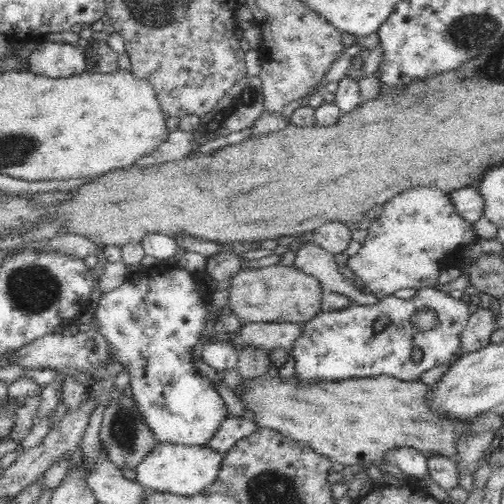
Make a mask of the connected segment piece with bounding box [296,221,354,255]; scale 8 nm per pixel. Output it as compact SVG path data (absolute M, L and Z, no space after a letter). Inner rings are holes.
M328 222L318 229L312 231L312 236L308 242L296 242L296 248L302 248L306 244L318 245L330 254L344 253L348 248L354 230L351 230L350 224L336 222Z

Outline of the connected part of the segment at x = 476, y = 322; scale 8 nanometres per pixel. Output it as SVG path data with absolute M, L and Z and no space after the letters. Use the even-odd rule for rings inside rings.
M490 308L479 309L471 314L466 328L462 330L462 352L472 352L480 350L491 343L492 334L496 330L496 319L494 312Z

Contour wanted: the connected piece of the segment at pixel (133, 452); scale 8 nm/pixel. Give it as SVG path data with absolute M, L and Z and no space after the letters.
M120 392L111 397L107 403L99 435L108 458L122 470L136 469L136 466L144 462L146 456L160 444L150 428L143 423L133 397L120 394Z

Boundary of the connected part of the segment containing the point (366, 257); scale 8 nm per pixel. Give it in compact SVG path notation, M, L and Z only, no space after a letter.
M416 186L393 196L383 204L381 216L371 222L367 231L368 235L364 243L354 256L349 257L347 265L354 272L357 284L379 299L389 297L402 288L414 288L418 291L422 288L434 287L434 284L438 283L440 272L452 267L450 260L461 256L464 248L470 246L477 238L474 234L474 224L458 213L450 193L432 186Z

